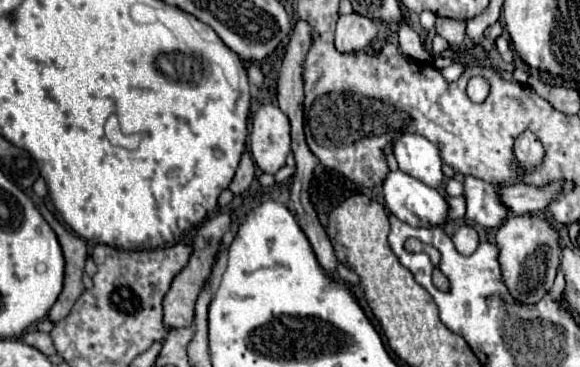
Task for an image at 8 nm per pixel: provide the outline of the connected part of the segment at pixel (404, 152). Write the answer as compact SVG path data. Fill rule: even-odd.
M403 134L393 144L393 154L397 158L399 170L429 184L431 188L439 188L443 182L443 162L439 156L439 148L417 134Z

